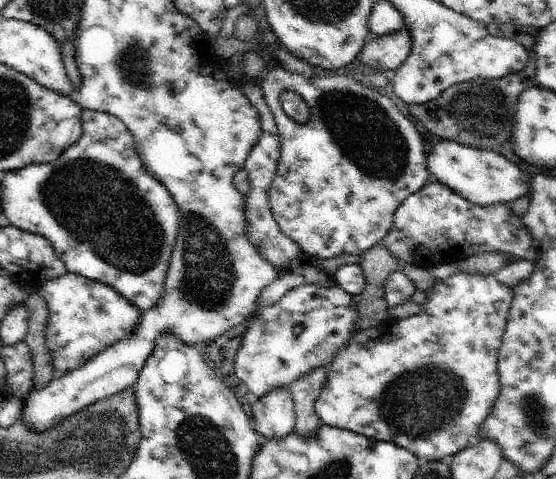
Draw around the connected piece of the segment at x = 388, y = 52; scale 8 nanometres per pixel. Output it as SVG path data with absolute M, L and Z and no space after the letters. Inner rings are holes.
M405 25L388 36L370 36L357 59L362 65L384 72L396 70L411 53L411 36Z

